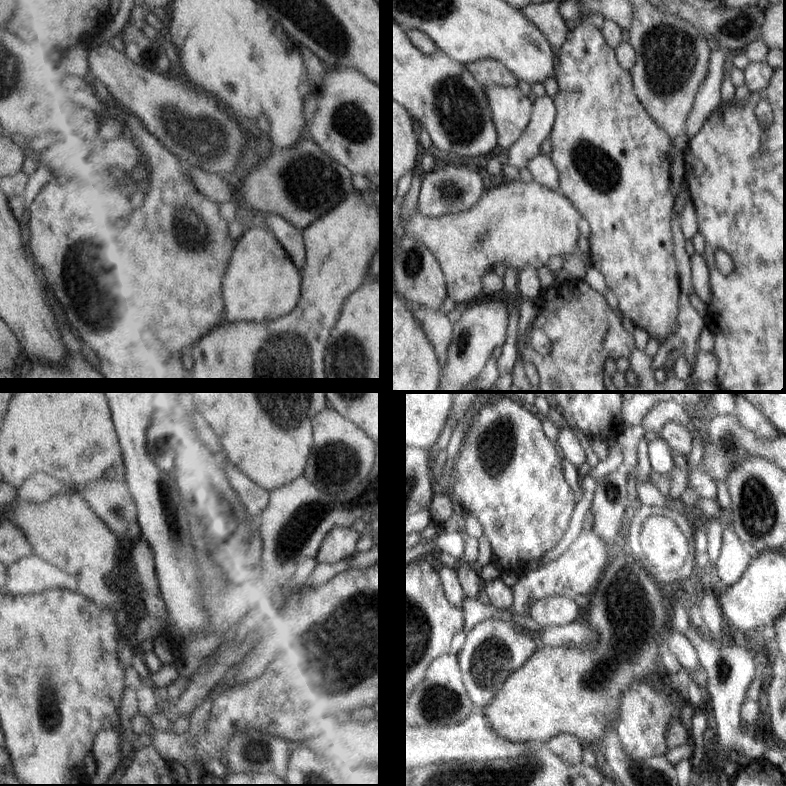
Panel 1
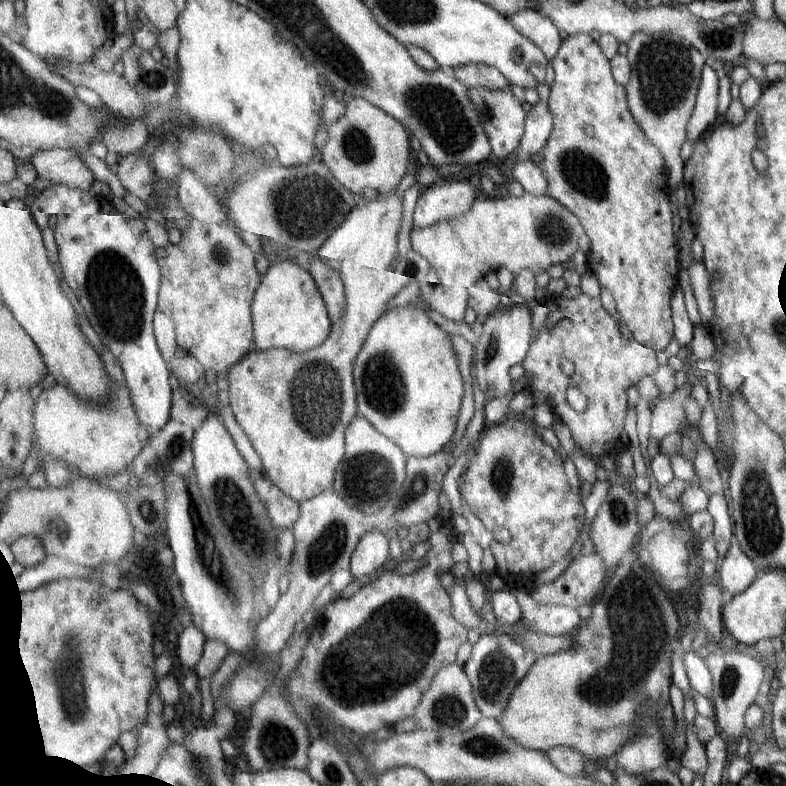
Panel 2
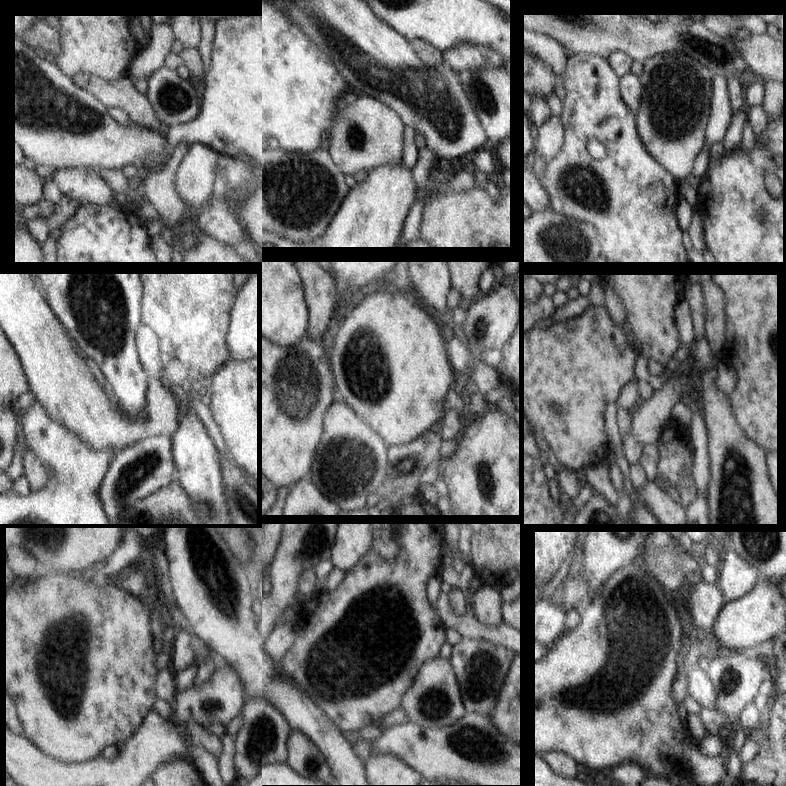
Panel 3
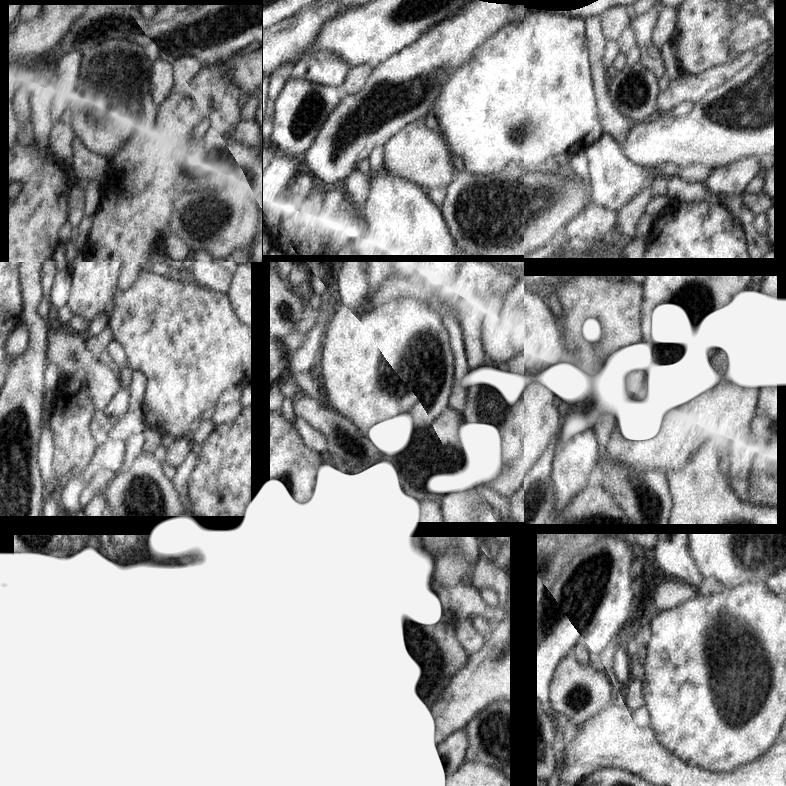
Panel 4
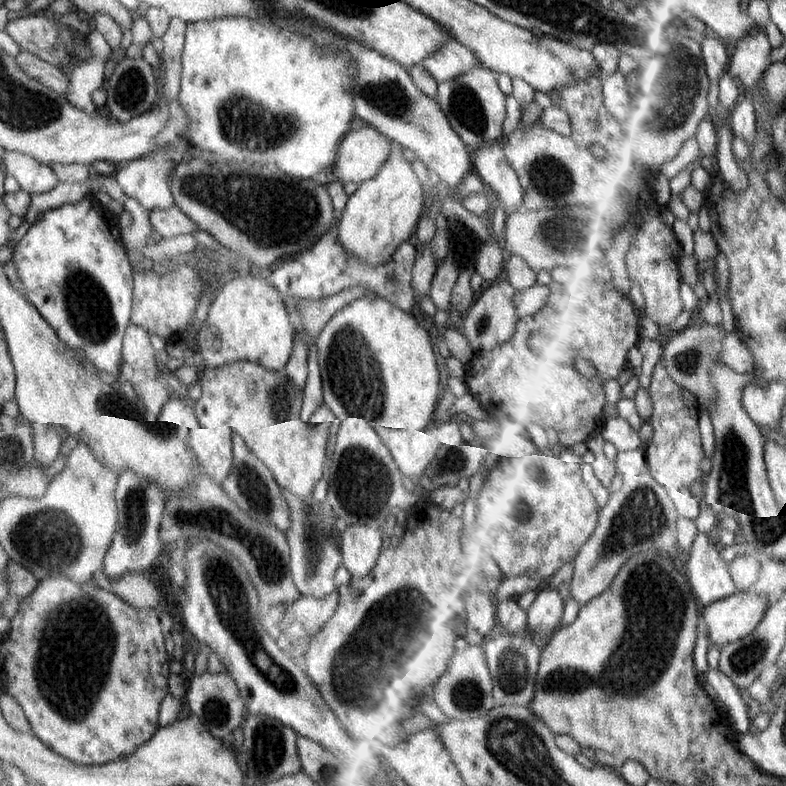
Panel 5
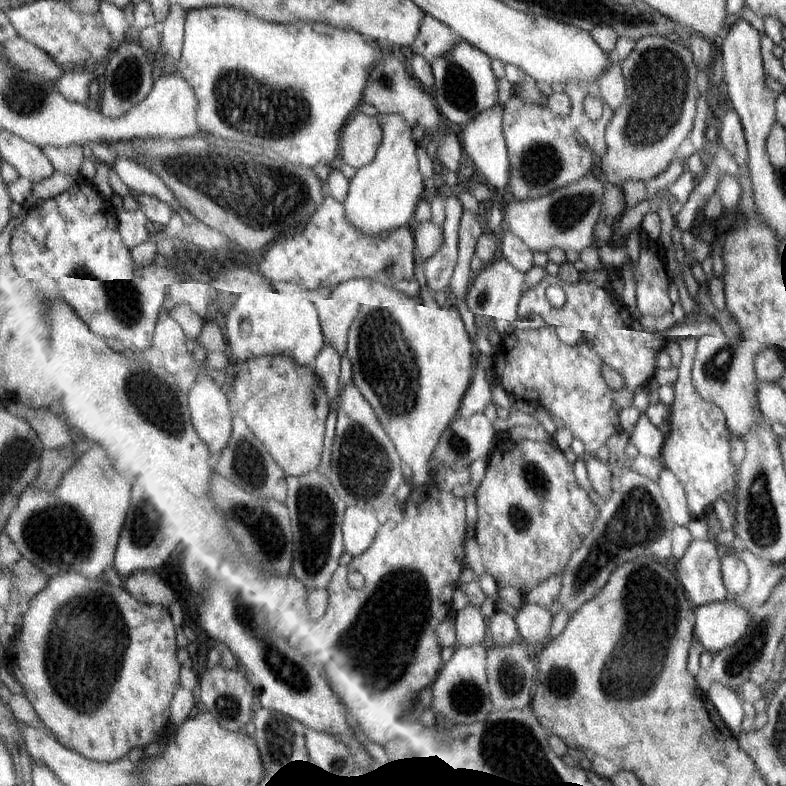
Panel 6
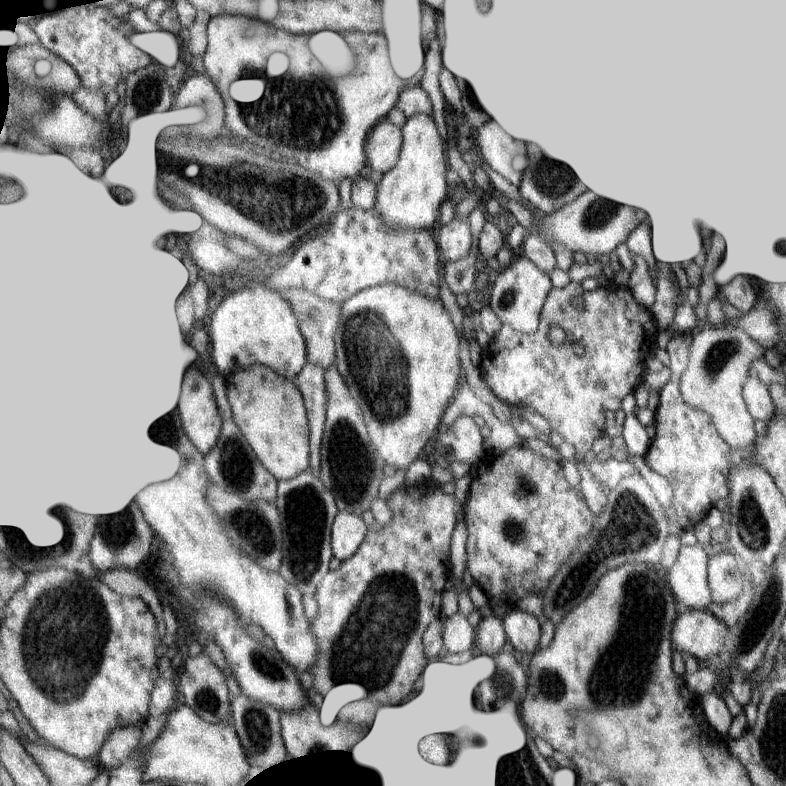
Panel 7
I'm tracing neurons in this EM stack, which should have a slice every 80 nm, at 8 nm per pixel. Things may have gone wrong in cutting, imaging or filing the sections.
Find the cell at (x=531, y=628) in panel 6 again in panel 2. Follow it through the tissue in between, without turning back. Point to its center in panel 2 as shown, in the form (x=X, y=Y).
(x=560, y=621)

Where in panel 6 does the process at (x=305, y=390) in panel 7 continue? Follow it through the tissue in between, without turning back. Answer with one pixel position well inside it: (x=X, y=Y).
(x=328, y=366)

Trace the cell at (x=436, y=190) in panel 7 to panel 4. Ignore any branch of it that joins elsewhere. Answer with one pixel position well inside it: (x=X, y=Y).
(x=410, y=233)

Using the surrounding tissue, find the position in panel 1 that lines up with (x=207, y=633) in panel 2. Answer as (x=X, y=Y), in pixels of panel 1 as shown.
(x=183, y=636)

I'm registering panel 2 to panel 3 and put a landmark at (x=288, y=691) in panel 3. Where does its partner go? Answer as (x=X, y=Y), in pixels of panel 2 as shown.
(x=305, y=695)

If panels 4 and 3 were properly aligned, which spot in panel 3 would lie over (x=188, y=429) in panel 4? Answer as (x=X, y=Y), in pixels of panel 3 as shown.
(x=560, y=463)

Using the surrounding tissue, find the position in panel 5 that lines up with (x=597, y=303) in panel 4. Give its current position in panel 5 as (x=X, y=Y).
(x=174, y=284)

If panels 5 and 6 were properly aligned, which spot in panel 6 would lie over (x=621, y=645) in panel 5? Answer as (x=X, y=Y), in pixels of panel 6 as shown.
(x=613, y=649)

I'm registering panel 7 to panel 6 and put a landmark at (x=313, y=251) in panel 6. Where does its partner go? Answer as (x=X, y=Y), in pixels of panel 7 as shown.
(x=335, y=258)

